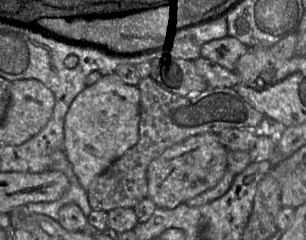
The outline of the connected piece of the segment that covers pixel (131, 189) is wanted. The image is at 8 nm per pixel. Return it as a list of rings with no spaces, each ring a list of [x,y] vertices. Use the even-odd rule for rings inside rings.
[[[150,76],[141,78],[137,85],[140,91],[139,139],[135,146],[113,162],[100,174],[86,191],[88,202],[93,210],[109,212],[116,208],[134,208],[140,201],[147,198],[147,169],[149,164],[158,158],[166,149],[186,139],[203,133],[219,134],[226,129],[256,129],[264,115],[251,107],[235,90],[235,88],[218,87],[189,96],[180,96],[163,88]]]

